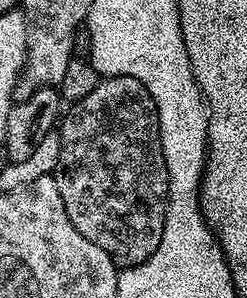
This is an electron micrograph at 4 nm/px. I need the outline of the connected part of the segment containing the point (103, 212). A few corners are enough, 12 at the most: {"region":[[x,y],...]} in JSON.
{"region":[[107,77],[59,126],[79,235],[128,267],[169,202],[155,103]]}

